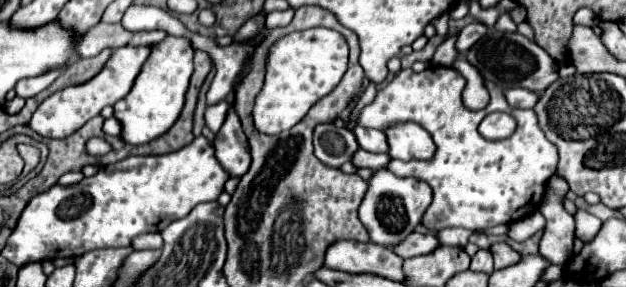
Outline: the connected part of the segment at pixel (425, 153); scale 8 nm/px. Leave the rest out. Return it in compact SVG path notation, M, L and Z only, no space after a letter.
M395 123L383 129L389 143L389 155L395 159L431 159L435 155L435 143L427 131L417 123Z

